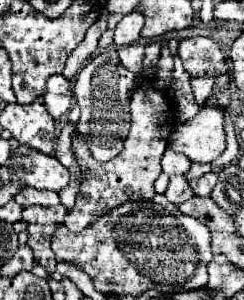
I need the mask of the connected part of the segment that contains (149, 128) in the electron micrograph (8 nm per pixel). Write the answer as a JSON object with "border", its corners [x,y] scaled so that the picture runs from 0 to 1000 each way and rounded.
{"border":[[[561,293],[537,327],[537,433],[512,467],[512,493],[488,520],[447,533],[439,547],[389,540],[373,527],[357,487],[340,480],[340,460],[324,447],[299,447],[299,500],[307,527],[324,540],[340,600],[316,653],[307,700],[266,720],[266,753],[299,773],[340,773],[381,733],[439,713],[447,700],[496,687],[520,667],[619,667],[635,653],[627,607],[660,580],[652,527],[668,520],[684,493],[684,460],[717,413],[717,380],[701,380],[701,347],[684,340],[684,320],[668,307],[643,307],[635,293]]]}

